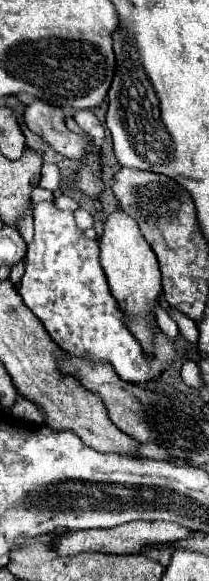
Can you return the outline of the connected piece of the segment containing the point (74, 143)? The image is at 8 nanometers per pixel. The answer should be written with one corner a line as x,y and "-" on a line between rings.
31,101
23,111
25,125
37,133
45,143
49,143
57,153
69,157
69,159
81,159
89,143
77,135
71,133
65,127
63,109
53,107
43,101

